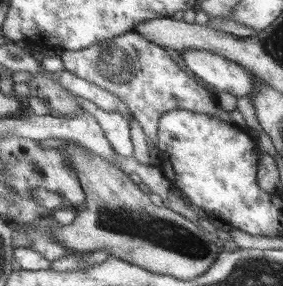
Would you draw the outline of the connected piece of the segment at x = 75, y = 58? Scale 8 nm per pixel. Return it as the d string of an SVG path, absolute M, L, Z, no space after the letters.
M127 32L125 35L100 42L90 48L62 51L60 57L65 70L107 90L125 103L129 112L143 127L149 146L152 144L155 146L149 148L157 148L156 138L159 134L161 115L173 109L189 109L196 113L205 113L220 118L229 124L247 127L240 111L236 109L233 112L225 112L215 100L215 94L211 94L195 78L179 70L179 66L171 60L165 48L154 44L137 32Z

